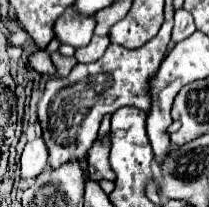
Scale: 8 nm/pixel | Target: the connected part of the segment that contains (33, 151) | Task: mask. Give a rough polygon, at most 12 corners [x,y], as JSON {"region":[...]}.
{"region":[[44,140],[28,142],[20,156],[22,180],[46,168]]}

